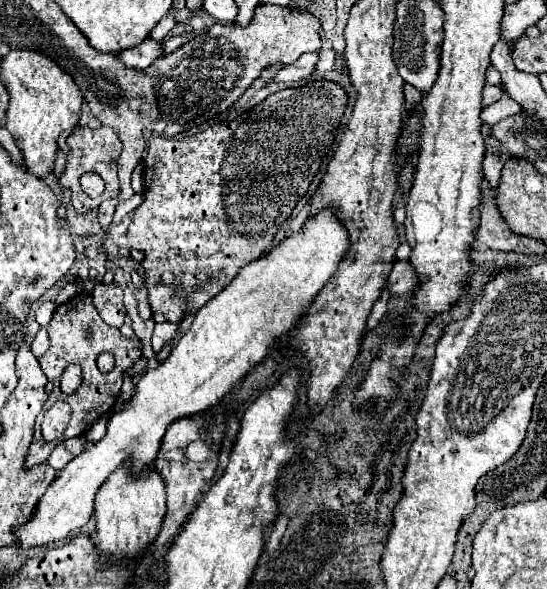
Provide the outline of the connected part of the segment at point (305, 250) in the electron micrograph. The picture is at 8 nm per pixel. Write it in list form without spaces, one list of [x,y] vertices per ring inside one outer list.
[[[328,208],[328,210],[320,212],[314,220],[308,220],[298,234],[284,240],[278,248],[270,250],[264,258],[258,258],[258,260],[246,264],[242,268],[242,272],[230,282],[230,286],[226,286],[220,294],[216,294],[210,302],[206,302],[196,312],[190,330],[178,340],[178,344],[172,348],[170,356],[162,364],[158,364],[154,370],[148,370],[138,380],[136,394],[128,400],[128,404],[120,412],[112,414],[112,418],[108,420],[106,436],[98,444],[92,444],[88,450],[84,450],[80,456],[76,456],[58,474],[56,482],[40,498],[38,508],[36,508],[34,516],[30,518],[30,522],[16,528],[16,536],[20,540],[18,548],[28,550],[34,546],[58,542],[58,540],[64,540],[70,532],[78,530],[80,526],[86,526],[92,512],[94,512],[96,492],[108,480],[108,476],[114,470],[118,470],[126,458],[128,458],[132,474],[150,466],[158,454],[162,436],[172,422],[176,422],[180,418],[196,416],[196,414],[204,412],[206,408],[210,408],[210,404],[214,406],[224,394],[228,394],[240,382],[240,378],[254,364],[262,362],[262,358],[268,354],[268,346],[278,336],[282,336],[284,332],[288,332],[292,328],[294,320],[300,318],[300,314],[304,314],[304,310],[310,306],[312,298],[322,290],[322,286],[328,282],[328,278],[336,272],[348,246],[350,246],[350,242],[348,242],[346,228],[338,222],[338,218],[334,216],[334,210]]]

